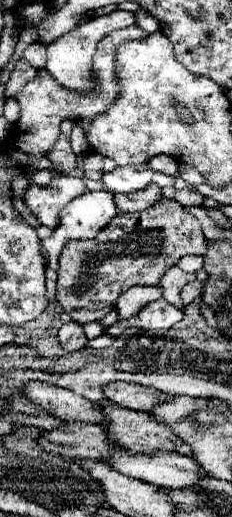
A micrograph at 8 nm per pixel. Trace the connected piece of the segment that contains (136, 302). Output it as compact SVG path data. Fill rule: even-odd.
M130 287L116 301L118 321L128 319L128 317L134 317L136 311L144 309L144 305L148 305L150 301L156 301L160 297L162 297L162 289L160 287Z

